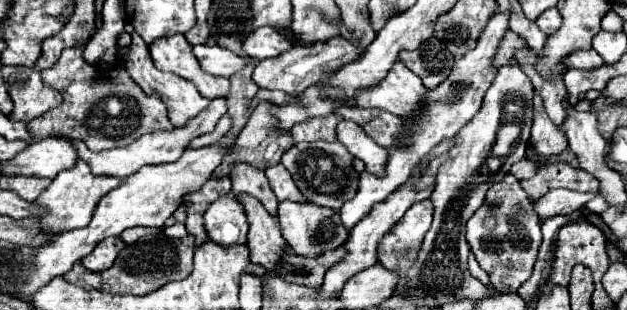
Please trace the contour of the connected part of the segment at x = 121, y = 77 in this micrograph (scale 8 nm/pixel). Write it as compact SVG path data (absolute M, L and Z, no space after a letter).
M83 47L65 49L59 61L51 69L41 73L45 85L53 87L55 91L63 91L63 103L55 111L49 111L29 123L29 133L33 135L33 141L61 135L81 139L91 151L105 151L125 147L145 133L173 129L167 117L167 107L159 97L145 95L127 71L89 65L83 61L81 53Z

